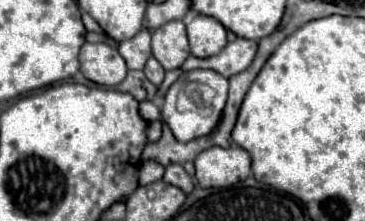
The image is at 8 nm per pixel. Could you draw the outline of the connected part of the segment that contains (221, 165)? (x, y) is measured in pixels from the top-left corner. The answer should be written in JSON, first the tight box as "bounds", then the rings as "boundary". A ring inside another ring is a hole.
{"bounds":[194,145,250,187],"boundary":[[[232,145],[228,149],[208,147],[196,157],[194,165],[196,165],[196,181],[200,187],[232,187],[234,183],[250,175],[250,155],[238,145]]]}

